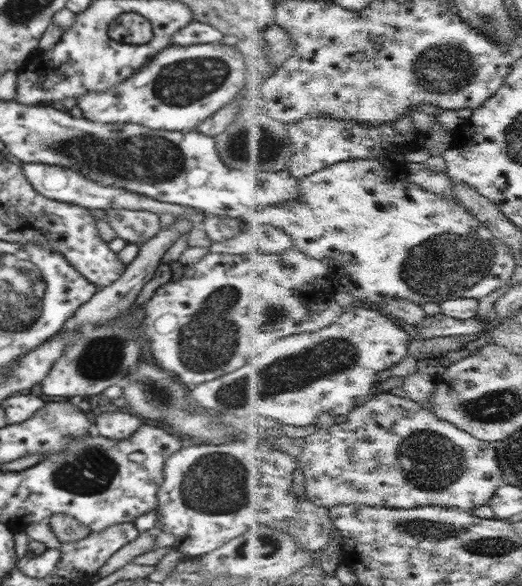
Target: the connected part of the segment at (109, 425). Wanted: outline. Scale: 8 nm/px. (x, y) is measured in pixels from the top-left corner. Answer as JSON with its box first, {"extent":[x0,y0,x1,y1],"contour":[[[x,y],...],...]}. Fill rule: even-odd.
{"extent":[95,409,142,441],"contour":[[[96,409],[95,434],[110,440],[123,441],[129,439],[142,425],[138,416],[116,412],[99,412]]]}

